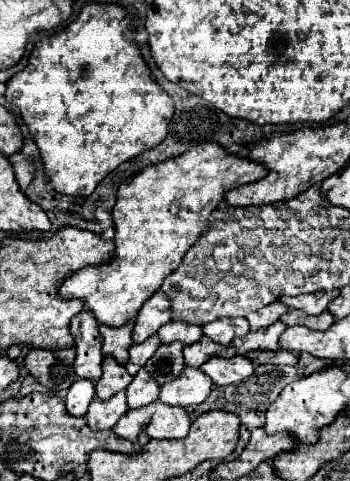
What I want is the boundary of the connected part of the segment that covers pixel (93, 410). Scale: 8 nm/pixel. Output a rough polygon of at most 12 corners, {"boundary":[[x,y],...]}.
{"boundary":[[120,391],[108,401],[94,399],[86,421],[92,429],[112,429],[126,411]]}

